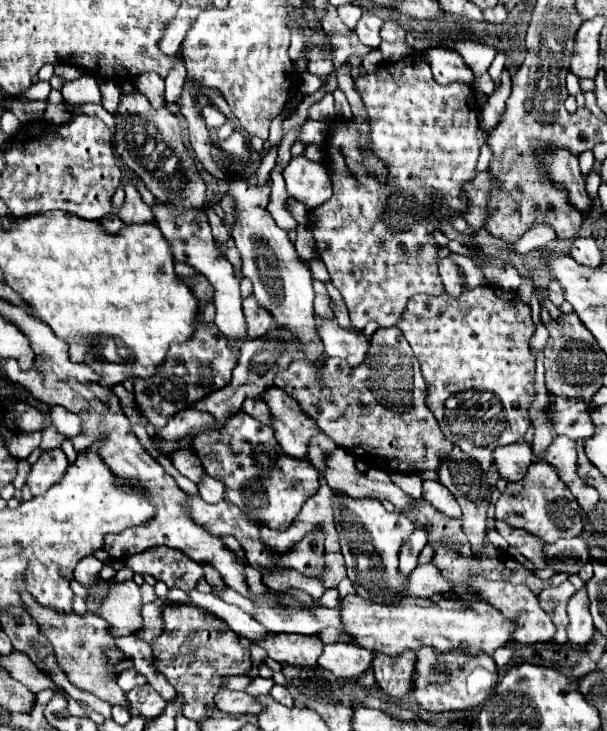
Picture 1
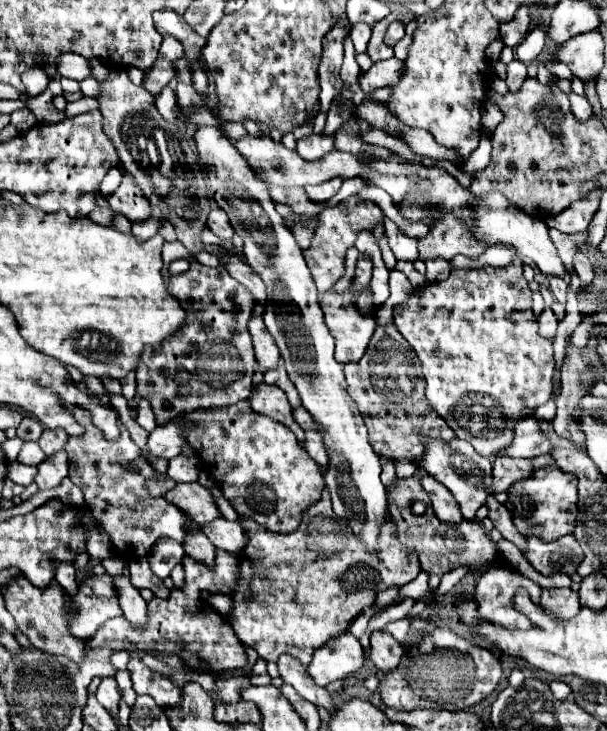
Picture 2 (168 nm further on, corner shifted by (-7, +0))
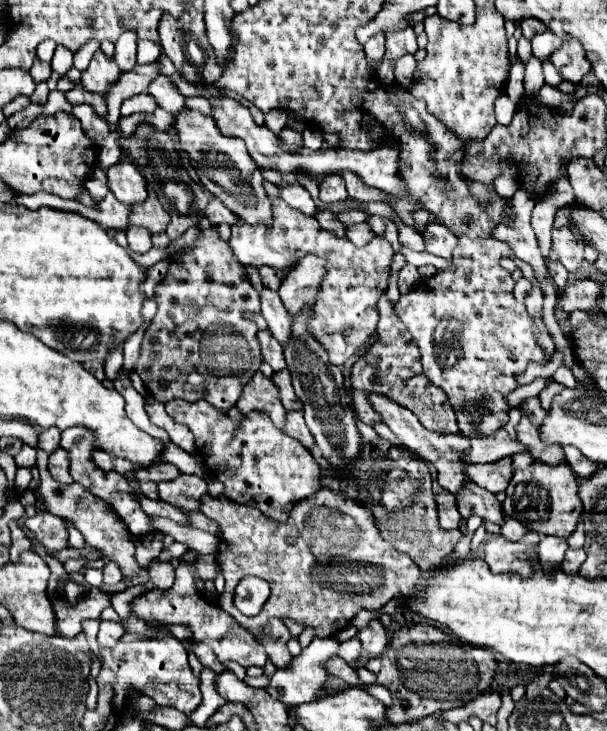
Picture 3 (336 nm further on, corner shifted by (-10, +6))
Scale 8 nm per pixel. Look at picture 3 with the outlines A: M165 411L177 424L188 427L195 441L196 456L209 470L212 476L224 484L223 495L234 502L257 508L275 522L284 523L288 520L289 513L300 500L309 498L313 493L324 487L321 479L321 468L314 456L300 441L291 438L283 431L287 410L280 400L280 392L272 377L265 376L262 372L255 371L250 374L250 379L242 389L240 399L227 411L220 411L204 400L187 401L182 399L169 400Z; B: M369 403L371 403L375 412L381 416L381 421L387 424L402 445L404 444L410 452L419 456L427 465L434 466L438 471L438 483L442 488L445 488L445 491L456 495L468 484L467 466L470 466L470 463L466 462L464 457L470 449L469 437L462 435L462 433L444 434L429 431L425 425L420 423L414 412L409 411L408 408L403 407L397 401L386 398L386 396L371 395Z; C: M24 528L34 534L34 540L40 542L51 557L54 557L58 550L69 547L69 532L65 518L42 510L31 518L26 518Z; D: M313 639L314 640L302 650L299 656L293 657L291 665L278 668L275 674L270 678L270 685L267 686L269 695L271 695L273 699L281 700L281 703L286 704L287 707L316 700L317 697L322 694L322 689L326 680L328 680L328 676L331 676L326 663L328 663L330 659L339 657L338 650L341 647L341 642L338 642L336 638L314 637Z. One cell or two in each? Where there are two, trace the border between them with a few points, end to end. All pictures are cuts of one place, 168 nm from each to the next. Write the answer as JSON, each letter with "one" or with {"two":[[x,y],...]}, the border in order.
{"A":{"two":[[235,406],[244,413],[252,410],[262,411],[282,429]]},"B":"one","C":"one","D":"one"}

